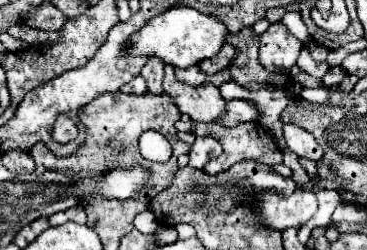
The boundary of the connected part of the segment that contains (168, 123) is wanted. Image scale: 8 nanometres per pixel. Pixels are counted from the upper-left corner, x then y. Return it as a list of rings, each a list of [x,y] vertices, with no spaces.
[[[121,91],[117,93],[105,93],[99,95],[97,99],[93,99],[93,103],[87,103],[79,113],[77,113],[79,121],[83,121],[85,125],[85,141],[83,145],[67,157],[55,157],[49,149],[45,149],[43,143],[35,143],[29,149],[29,155],[35,159],[35,163],[45,165],[45,169],[49,171],[59,171],[63,175],[67,175],[73,183],[81,183],[83,179],[95,179],[97,175],[101,175],[101,171],[113,171],[113,167],[121,167],[121,169],[131,169],[131,167],[145,167],[151,171],[153,163],[147,163],[147,159],[139,157],[139,137],[143,131],[153,129],[159,131],[161,135],[165,135],[169,139],[169,143],[173,145],[173,157],[171,161],[177,163],[177,157],[183,153],[189,153],[191,145],[187,143],[179,143],[177,139],[177,129],[175,123],[181,119],[179,109],[173,105],[173,101],[169,99],[169,95],[125,95]]]

